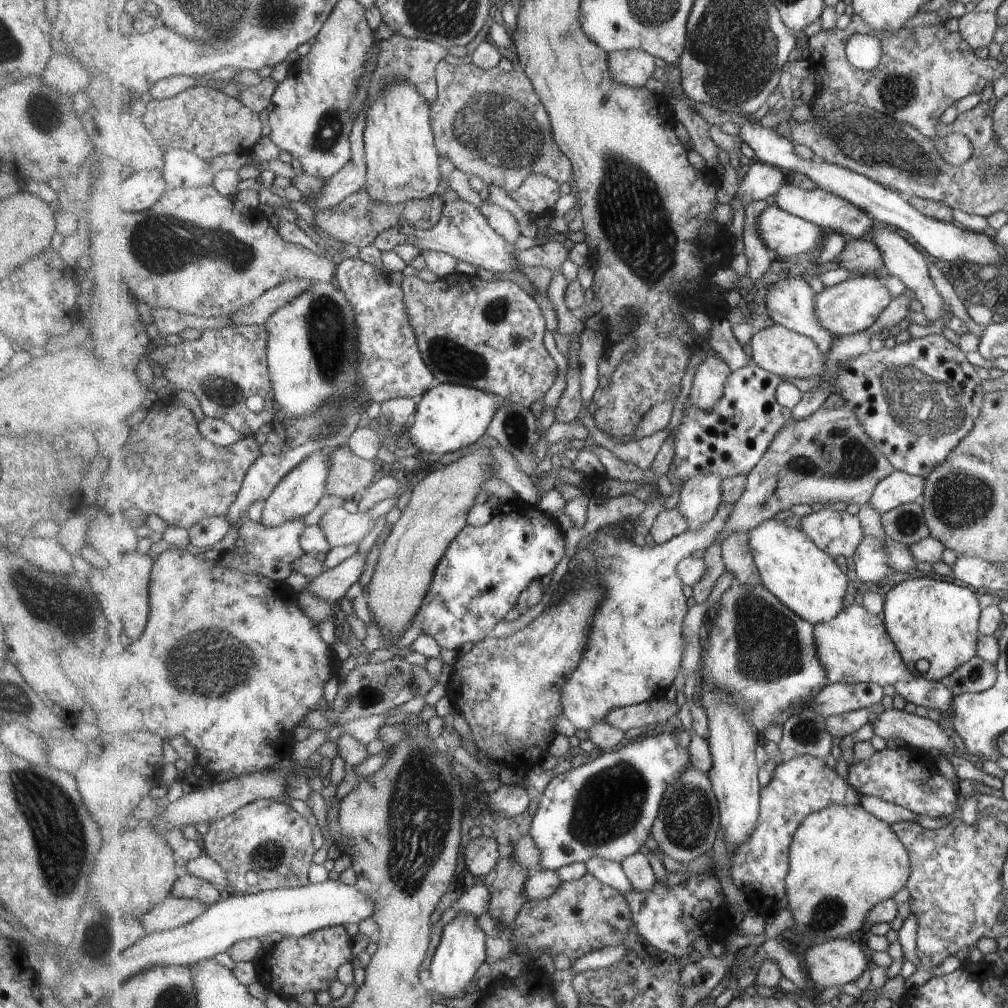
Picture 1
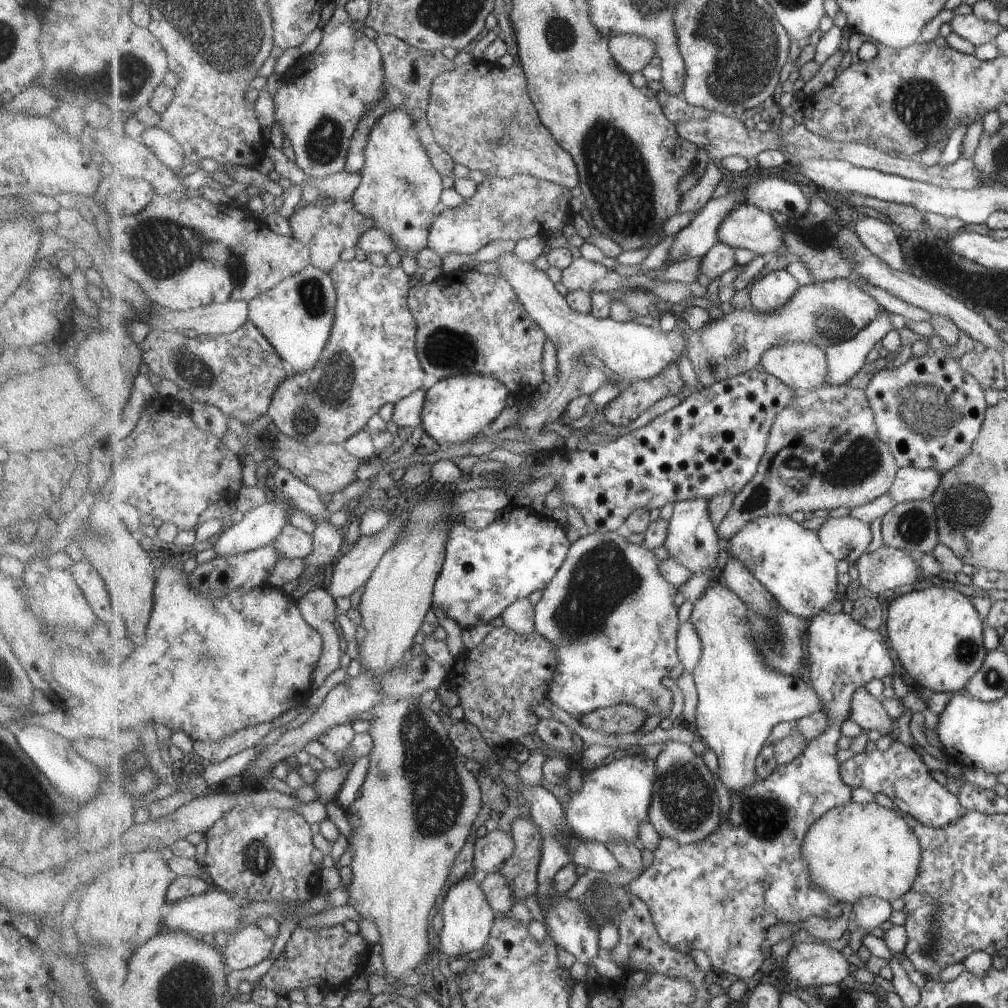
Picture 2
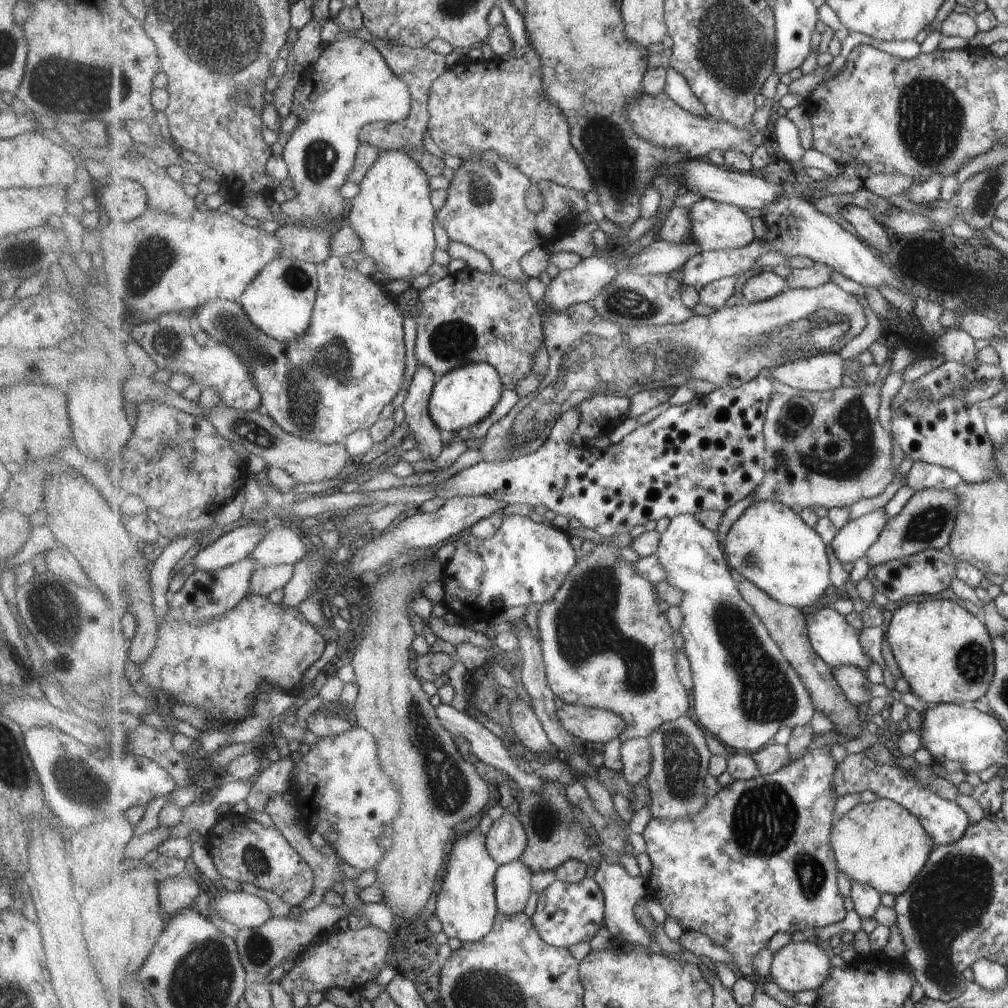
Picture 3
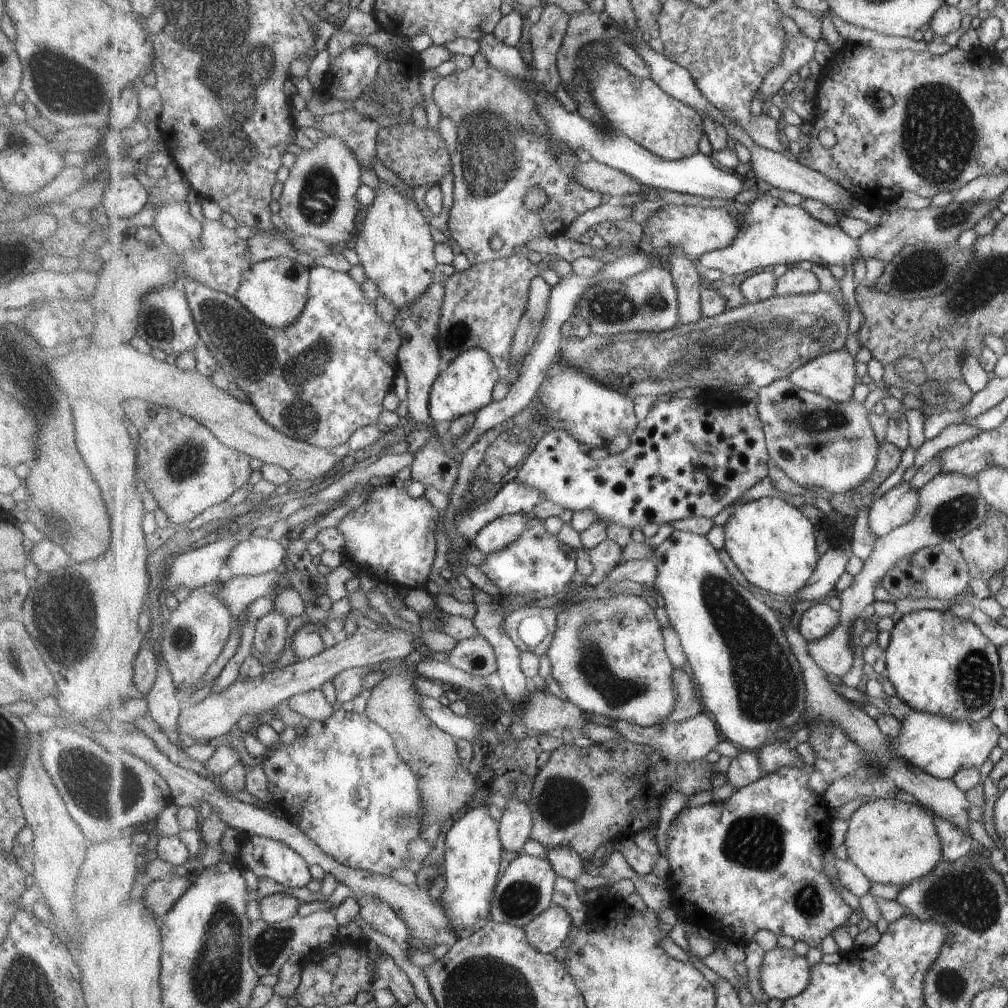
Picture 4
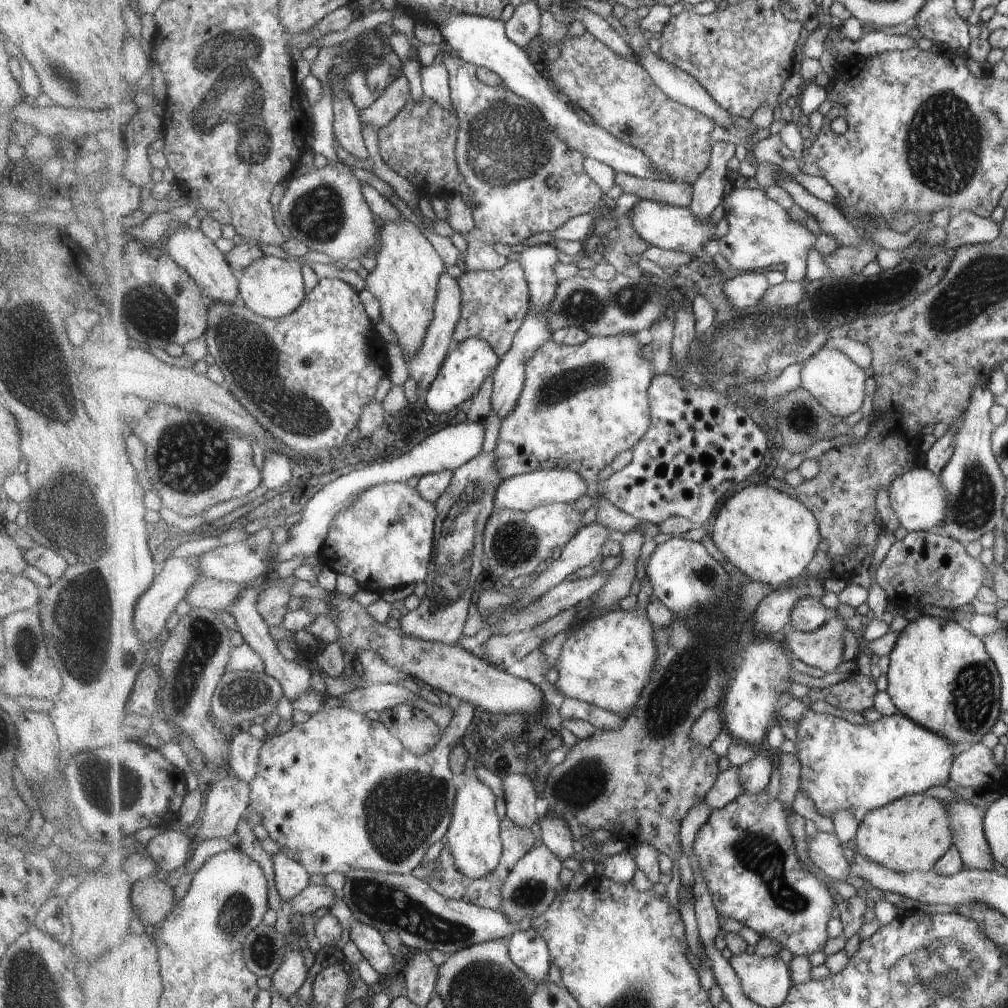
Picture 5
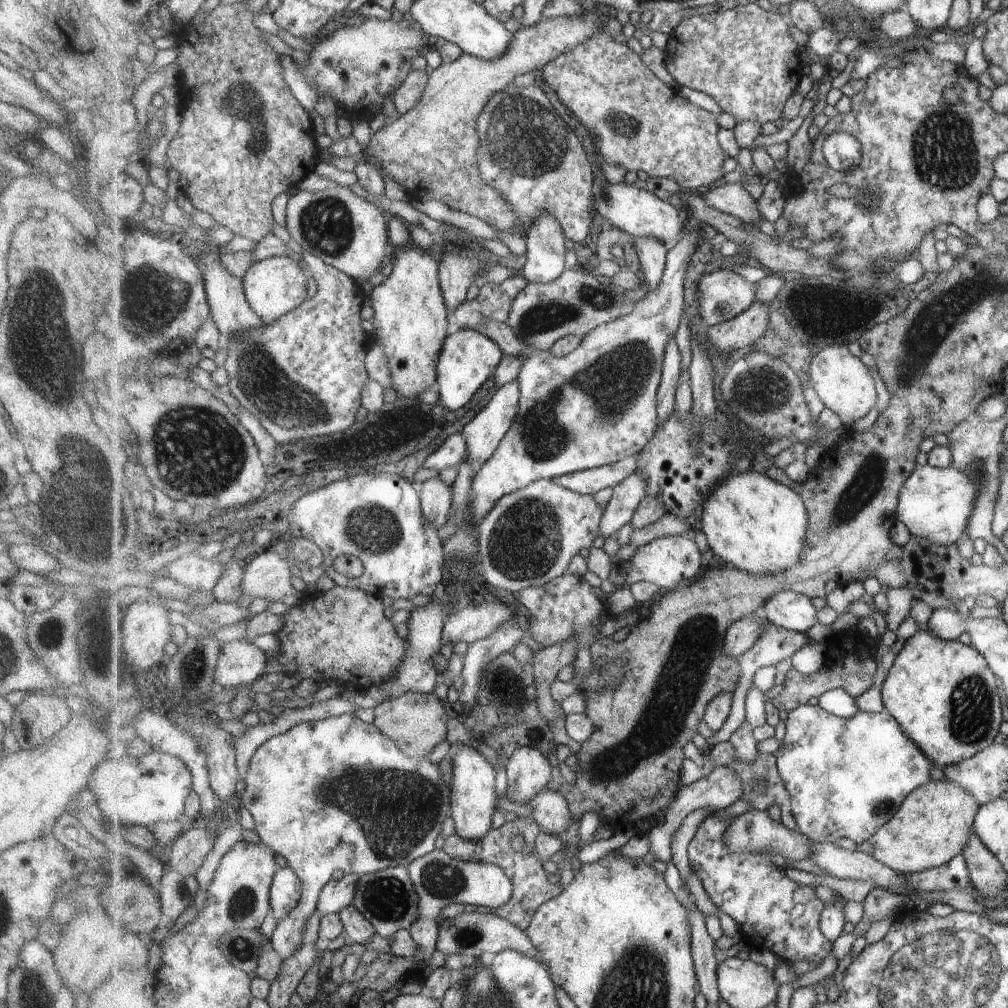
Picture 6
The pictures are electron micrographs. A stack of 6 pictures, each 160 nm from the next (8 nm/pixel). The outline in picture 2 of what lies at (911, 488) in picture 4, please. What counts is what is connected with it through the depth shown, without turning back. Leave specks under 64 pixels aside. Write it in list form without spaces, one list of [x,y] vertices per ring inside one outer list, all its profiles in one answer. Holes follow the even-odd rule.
[[[849,515],[843,518],[827,518],[817,530],[817,536],[821,538],[824,548],[836,559],[854,566],[873,542],[870,524]]]

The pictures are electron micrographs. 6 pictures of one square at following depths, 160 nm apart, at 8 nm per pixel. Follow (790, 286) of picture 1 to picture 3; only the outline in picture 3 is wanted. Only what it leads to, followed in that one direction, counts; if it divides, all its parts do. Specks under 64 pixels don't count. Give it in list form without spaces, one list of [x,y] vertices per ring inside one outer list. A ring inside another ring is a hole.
[[[763,271],[745,283],[742,294],[746,302],[766,301],[789,288],[786,278],[777,276],[773,271]]]

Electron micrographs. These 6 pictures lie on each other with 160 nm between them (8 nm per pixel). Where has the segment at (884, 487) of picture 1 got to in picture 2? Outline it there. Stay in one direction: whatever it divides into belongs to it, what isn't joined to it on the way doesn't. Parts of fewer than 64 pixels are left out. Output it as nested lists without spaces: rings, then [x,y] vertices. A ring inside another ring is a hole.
[[[901,467],[889,494],[895,502],[915,502],[932,499],[937,488],[941,486],[940,472],[937,470],[919,469],[915,467]]]

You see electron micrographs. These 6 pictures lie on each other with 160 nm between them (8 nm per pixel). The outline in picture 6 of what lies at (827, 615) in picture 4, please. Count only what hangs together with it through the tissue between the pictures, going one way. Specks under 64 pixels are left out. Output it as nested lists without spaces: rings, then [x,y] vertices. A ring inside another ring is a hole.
[[[781,591],[766,600],[761,607],[766,618],[777,626],[804,633],[817,624],[817,608],[806,594]]]

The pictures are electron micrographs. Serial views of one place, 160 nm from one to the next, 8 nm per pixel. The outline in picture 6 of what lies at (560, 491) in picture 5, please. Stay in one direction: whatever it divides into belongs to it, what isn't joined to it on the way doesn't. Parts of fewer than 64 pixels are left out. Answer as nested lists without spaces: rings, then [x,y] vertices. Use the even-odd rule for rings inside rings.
[[[637,456],[627,457],[611,464],[563,475],[553,480],[575,492],[595,494],[607,486],[615,488],[631,476],[637,466]]]

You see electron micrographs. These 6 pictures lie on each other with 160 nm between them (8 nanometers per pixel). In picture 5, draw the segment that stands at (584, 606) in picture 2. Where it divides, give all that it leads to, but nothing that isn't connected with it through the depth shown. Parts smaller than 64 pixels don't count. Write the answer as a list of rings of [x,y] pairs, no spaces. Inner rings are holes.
[[[612,608],[582,623],[581,628],[574,632],[570,635],[561,631],[539,648],[542,658],[554,666],[560,676],[558,682],[550,685],[550,689],[556,690],[564,697],[581,700],[619,715],[623,712],[631,712],[641,700],[641,694],[645,694],[645,688],[653,678],[653,670],[657,668],[657,658],[659,658],[655,626],[649,618],[648,608],[635,608],[631,611]]]

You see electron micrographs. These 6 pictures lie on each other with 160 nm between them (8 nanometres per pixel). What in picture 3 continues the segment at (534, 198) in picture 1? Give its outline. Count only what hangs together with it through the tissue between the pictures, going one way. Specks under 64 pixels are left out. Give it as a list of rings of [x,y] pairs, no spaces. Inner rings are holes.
[[[495,149],[477,151],[470,159],[461,160],[460,167],[455,170],[447,189],[445,206],[438,211],[437,221],[451,241],[483,252],[497,273],[526,282],[530,276],[523,270],[523,256],[535,246],[546,246],[570,235],[576,229],[577,216],[587,212],[590,206],[584,192],[553,181],[541,181],[538,188],[543,197],[543,208],[533,214],[525,202],[529,186],[529,177],[500,152]]]

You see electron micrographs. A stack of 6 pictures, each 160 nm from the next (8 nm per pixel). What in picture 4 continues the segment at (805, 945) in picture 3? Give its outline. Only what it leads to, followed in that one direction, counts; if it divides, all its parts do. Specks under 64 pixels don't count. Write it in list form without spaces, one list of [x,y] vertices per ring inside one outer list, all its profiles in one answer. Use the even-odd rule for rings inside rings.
[[[793,949],[768,950],[760,970],[767,999],[775,998],[783,1003],[800,995],[811,982],[812,966],[806,956],[796,955]]]

